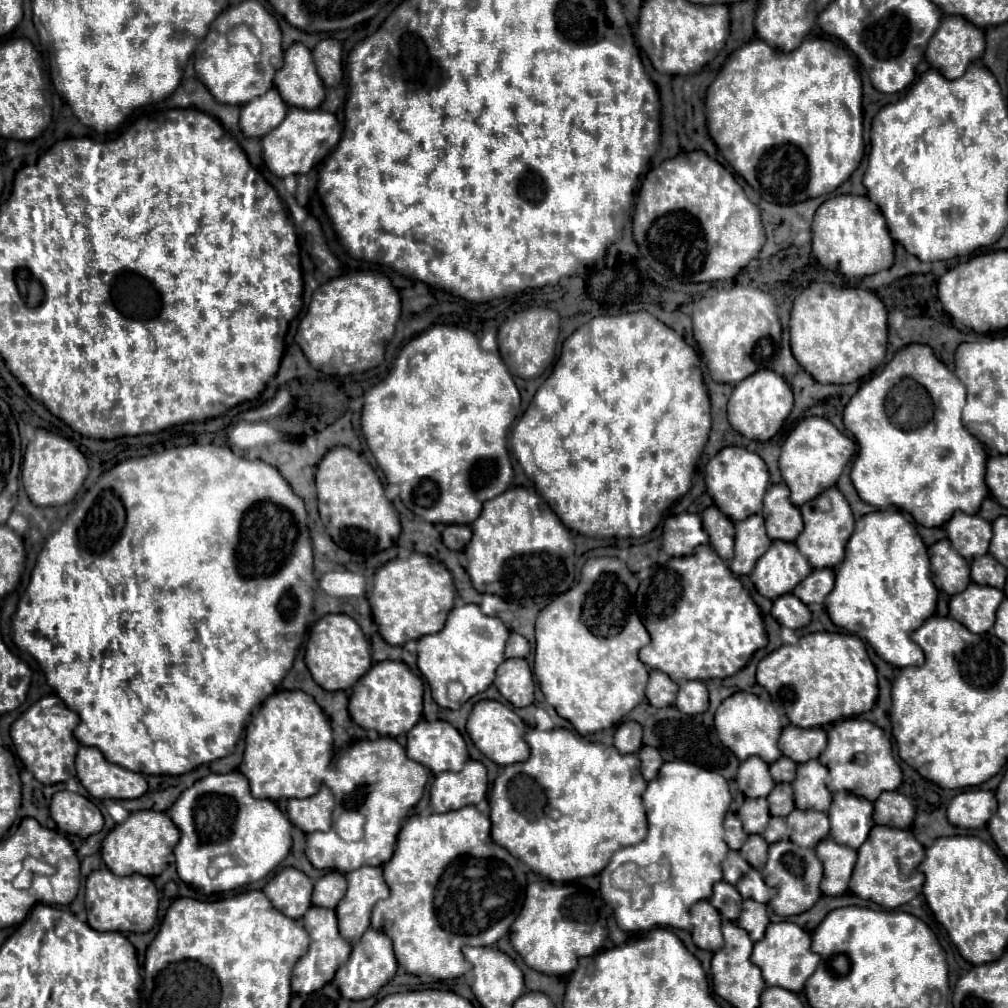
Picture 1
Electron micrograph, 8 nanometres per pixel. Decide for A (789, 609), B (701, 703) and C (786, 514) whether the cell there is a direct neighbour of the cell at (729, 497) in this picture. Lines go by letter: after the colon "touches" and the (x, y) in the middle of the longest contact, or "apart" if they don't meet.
A: apart
B: apart
C: touches (763, 498)

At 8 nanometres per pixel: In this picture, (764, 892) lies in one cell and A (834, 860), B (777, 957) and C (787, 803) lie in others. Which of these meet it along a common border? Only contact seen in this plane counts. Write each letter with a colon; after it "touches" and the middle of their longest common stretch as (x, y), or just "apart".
A: apart
B: apart
C: apart

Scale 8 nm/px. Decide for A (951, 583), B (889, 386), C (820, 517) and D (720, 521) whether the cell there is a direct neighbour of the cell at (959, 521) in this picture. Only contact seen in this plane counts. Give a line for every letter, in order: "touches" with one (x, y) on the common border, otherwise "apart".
A: touches (957, 551)
B: touches (961, 511)
C: apart
D: apart

